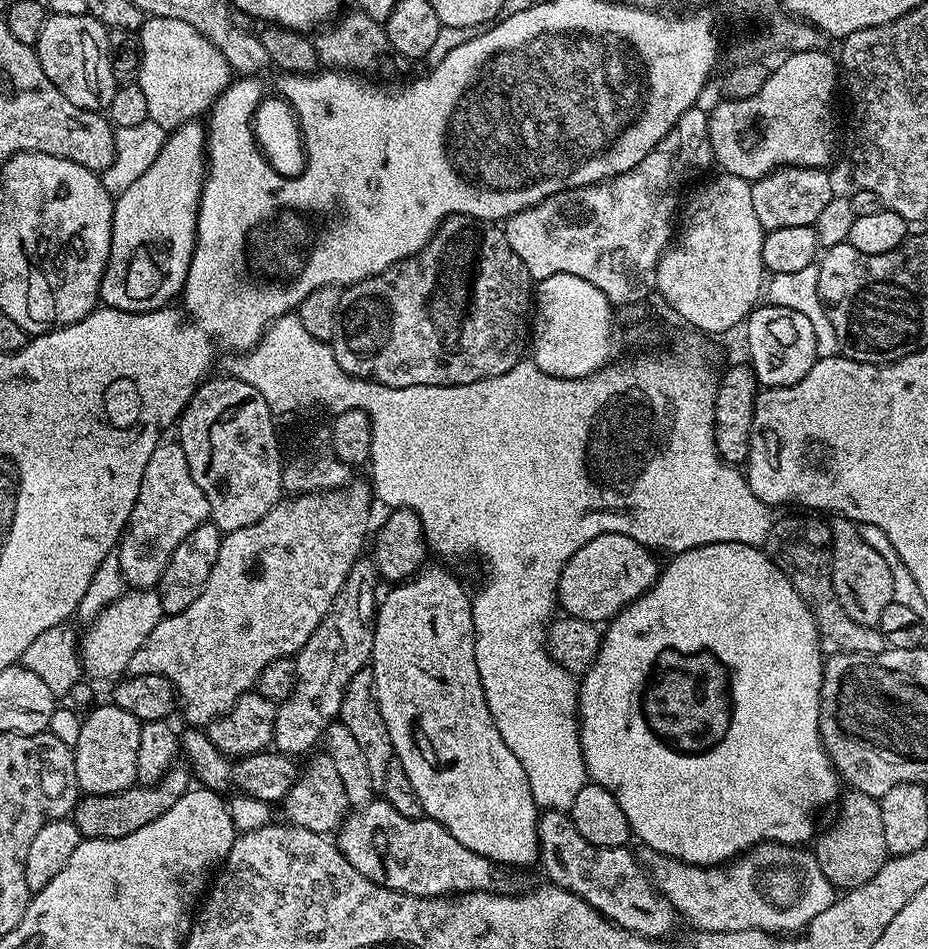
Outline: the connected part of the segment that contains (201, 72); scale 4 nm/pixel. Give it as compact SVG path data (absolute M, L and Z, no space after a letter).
M150 16L138 29L140 41L140 74L138 83L151 105L165 100L168 104L182 104L192 108L196 96L215 98L228 87L234 73L222 50L214 46L190 22L178 22L178 18Z

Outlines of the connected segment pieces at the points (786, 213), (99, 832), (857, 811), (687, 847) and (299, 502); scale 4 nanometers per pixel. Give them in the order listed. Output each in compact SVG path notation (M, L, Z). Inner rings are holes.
M785 166L778 168L774 172L768 172L761 176L759 180L752 184L752 198L754 201L754 211L758 213L758 222L767 231L782 230L782 226L806 226L815 225L818 214L822 214L822 209L826 207L826 202L830 202L834 195L832 180L822 170L823 167L798 168L795 166Z
M174 766L157 784L141 784L122 790L118 794L102 794L101 796L81 795L76 807L70 813L73 824L78 826L81 837L85 840L117 840L126 838L126 834L134 834L134 830L142 830L150 822L162 818L178 798L182 798L190 790L188 784L190 772L187 767Z
M848 790L839 801L839 808L840 813L827 832L815 837L814 855L832 887L847 890L870 882L870 878L874 878L874 874L878 874L878 870L882 870L884 863L890 859L890 853L886 846L886 833L882 830L882 810L877 797Z
M718 542L717 544L707 544L706 546L691 548L685 552L675 553L669 560L672 561L668 565L665 563L661 567L659 576L657 576L647 592L643 592L633 604L627 604L613 620L607 621L600 638L598 654L594 658L592 665L588 667L588 671L583 673L582 679L579 681L578 719L580 722L580 745L582 746L584 765L588 771L589 781L602 786L606 790L610 790L610 794L614 794L614 802L618 802L618 806L622 806L622 814L626 814L626 822L632 827L632 836L635 839L640 839L645 844L643 846L645 849L653 852L661 852L664 856L673 856L687 864L700 864L703 868L719 866L731 860L733 856L739 856L740 853L747 852L755 844L765 842L790 844L793 846L807 845L812 836L812 832L808 829L808 812L812 812L815 804L825 804L825 806L828 806L828 796L836 796L828 788L831 780L836 776L832 766L824 765L824 759L828 757L828 754L825 752L824 744L820 740L820 727L818 726L818 718L820 717L820 691L822 690L822 678L824 677L824 660L820 651L820 639L816 633L814 618L810 614L806 602L802 602L802 598L798 592L794 590L792 585L789 585L786 574L782 574L778 570L778 566L774 566L767 552L761 550L757 545L739 544L738 542Z
M353 479L342 488L335 490L313 490L301 492L291 498L281 499L279 504L275 504L266 514L266 518L258 518L254 526L242 526L242 530L234 530L224 536L222 546L218 550L218 559L214 561L214 570L210 570L210 578L206 578L206 586L202 586L202 594L182 610L182 614L165 616L150 630L150 638L142 646L138 646L138 651L134 653L134 658L130 658L127 675L137 676L138 674L158 674L162 678L169 680L176 687L179 707L184 708L184 716L192 726L207 726L212 721L218 719L222 714L226 714L234 706L234 702L244 693L253 691L256 686L256 679L274 662L283 656L292 658L299 652L302 646L318 630L322 618L330 610L338 590L342 590L342 582L346 582L346 574L354 567L357 560L361 559L364 548L364 539L368 536L368 519L372 516L372 504L374 505L374 493L371 483Z

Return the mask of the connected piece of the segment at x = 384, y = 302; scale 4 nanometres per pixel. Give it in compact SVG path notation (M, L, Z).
M448 216L440 223L440 228L430 238L430 242L421 252L399 260L386 270L373 276L359 280L357 284L349 284L340 293L338 302L338 335L331 341L330 347L336 356L338 366L346 370L346 374L357 376L363 380L373 380L382 386L405 388L406 386L426 386L441 384L442 386L458 386L478 382L486 378L494 378L506 374L514 365L521 363L526 345L530 340L530 313L534 308L534 281L532 275L522 266L522 258L510 250L510 242L506 238L503 227L499 223L479 220L473 216Z

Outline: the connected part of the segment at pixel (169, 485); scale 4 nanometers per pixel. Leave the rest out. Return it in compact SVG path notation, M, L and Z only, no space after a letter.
M180 443L157 444L154 454L150 454L150 462L146 462L142 486L138 486L138 502L134 502L128 525L120 535L118 555L125 585L132 590L155 589L178 542L198 530L198 526L209 523L209 510L210 502L206 502L206 494L202 494L198 482L194 482Z

